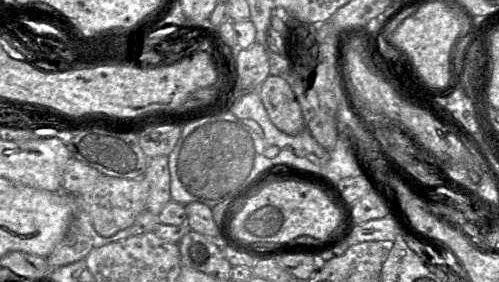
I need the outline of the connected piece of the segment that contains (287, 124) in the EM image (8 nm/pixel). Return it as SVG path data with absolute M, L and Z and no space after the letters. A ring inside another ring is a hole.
M269 75L258 91L270 120L280 131L297 135L305 130L303 114L286 78Z

